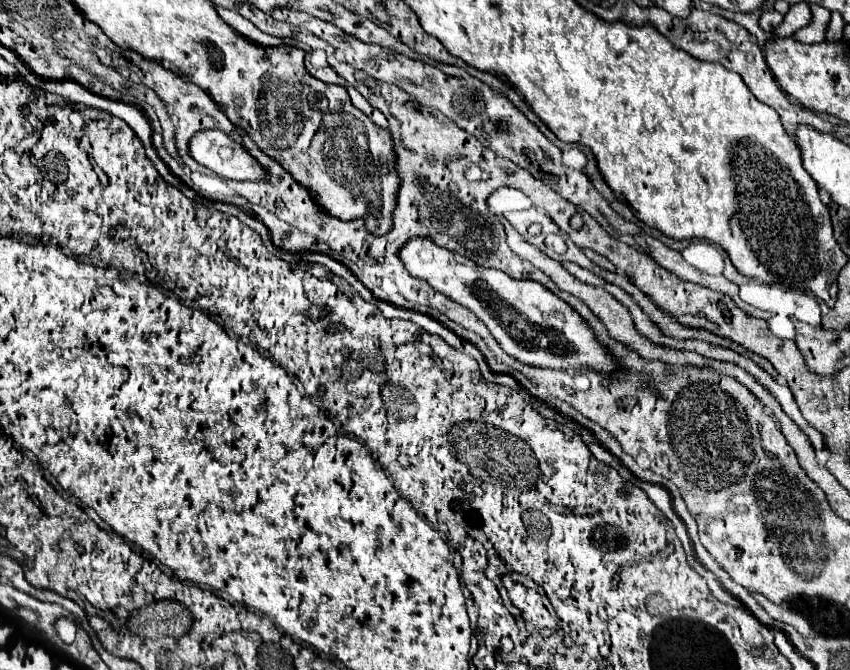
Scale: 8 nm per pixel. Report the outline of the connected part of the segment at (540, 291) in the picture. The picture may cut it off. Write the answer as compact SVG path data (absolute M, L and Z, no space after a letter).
M425 236L407 240L407 244L399 248L397 256L413 278L427 282L439 294L471 310L489 328L499 346L515 360L535 368L551 368L563 372L591 370L611 380L617 378L621 370L619 360L609 354L607 346L597 340L597 334L591 332L587 324L583 324L583 318L565 300L559 300L559 296L549 292L543 284L531 280L515 280L505 272L477 266L473 260L457 252L439 248Z

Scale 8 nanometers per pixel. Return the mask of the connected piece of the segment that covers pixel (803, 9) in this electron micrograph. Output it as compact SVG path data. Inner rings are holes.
M797 2L789 6L789 12L785 14L785 20L781 26L775 28L775 32L771 36L783 38L783 36L793 36L799 28L807 26L811 22L811 10L805 2Z

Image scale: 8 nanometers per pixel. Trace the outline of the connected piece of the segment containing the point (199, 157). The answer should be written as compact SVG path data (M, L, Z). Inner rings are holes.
M201 130L189 142L191 156L205 168L229 180L263 180L265 166L249 154L243 144L235 144L221 130Z

